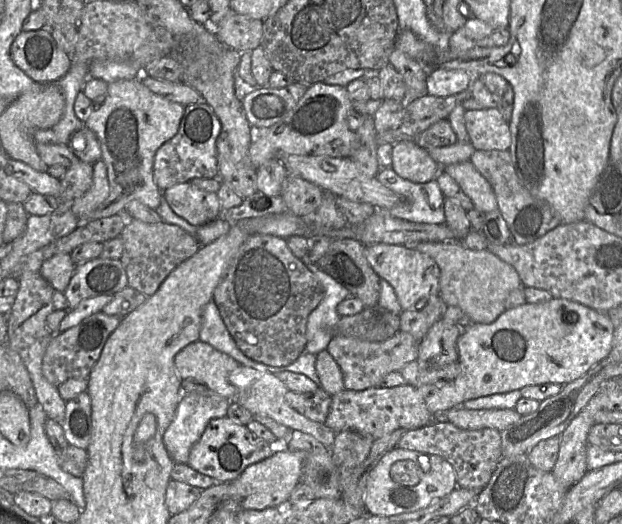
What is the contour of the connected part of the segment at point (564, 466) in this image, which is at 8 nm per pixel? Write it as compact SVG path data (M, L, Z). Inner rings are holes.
M599 389L560 435L559 455L552 473L565 488L571 488L588 472L587 437L595 424L595 415L602 408L603 391Z

